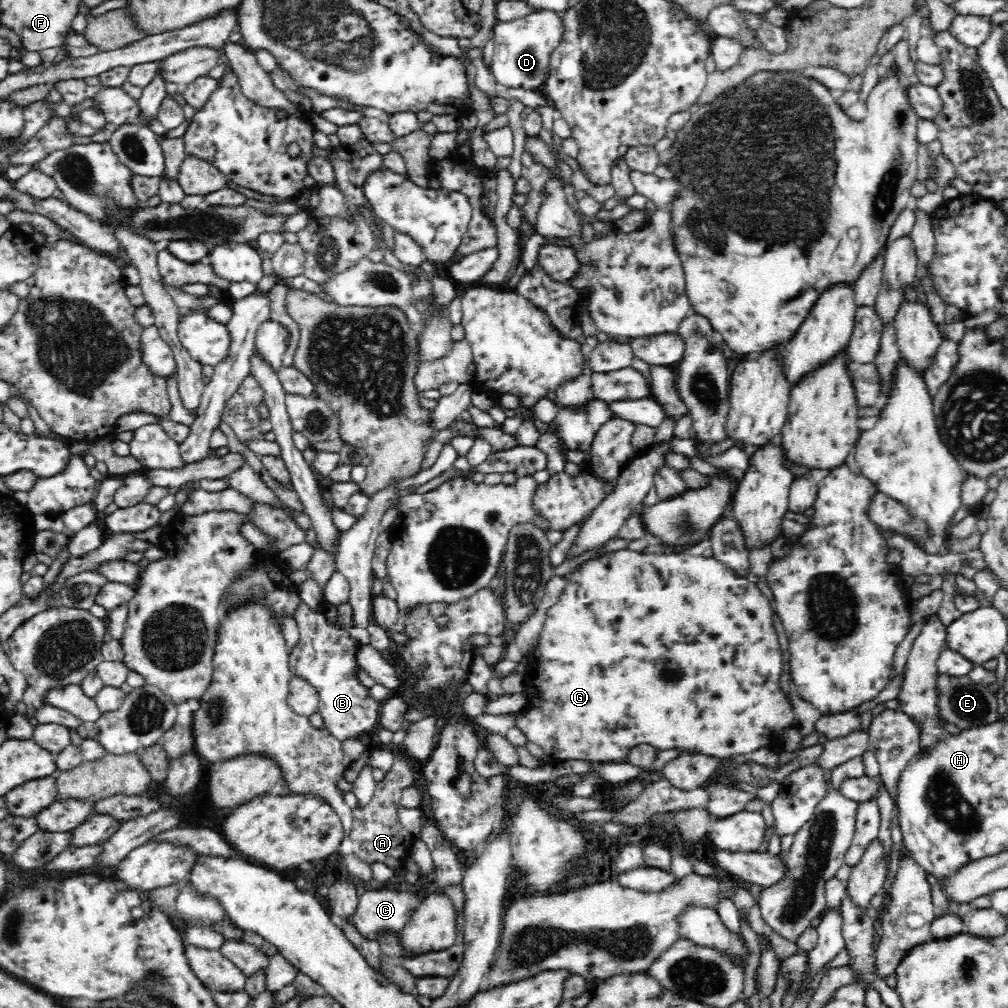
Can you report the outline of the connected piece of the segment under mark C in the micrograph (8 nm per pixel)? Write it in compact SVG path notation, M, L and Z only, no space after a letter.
M390 889L369 890L359 895L359 901L353 915L347 920L364 940L375 940L380 934L397 933L412 916L413 910L423 899L411 891Z

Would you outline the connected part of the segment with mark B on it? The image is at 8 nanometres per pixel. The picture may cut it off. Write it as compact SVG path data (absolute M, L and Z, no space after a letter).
M306 602L296 606L292 617L297 622L300 638L290 652L289 669L293 676L305 680L317 690L317 713L323 718L323 728L341 743L357 739L360 732L372 730L379 722L382 702L370 696L370 687L358 677L357 654L363 644L354 640L344 626L328 620L323 610L312 610Z

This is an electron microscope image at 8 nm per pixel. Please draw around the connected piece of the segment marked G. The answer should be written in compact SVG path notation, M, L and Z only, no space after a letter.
M620 549L587 560L569 574L558 603L547 611L539 641L528 656L531 663L527 675L530 679L530 703L524 709L523 715L512 714L515 726L527 736L528 742L538 744L546 752L548 760L552 761L624 763L628 752L636 745L644 743L659 750L683 748L686 752L704 753L722 759L738 754L750 755L761 747L770 747L780 742L785 728L793 727L794 724L792 703L780 686L783 655L778 643L778 634L772 625L773 612L770 600L760 591L757 583L740 577L714 556L692 555L686 550L647 554Z

